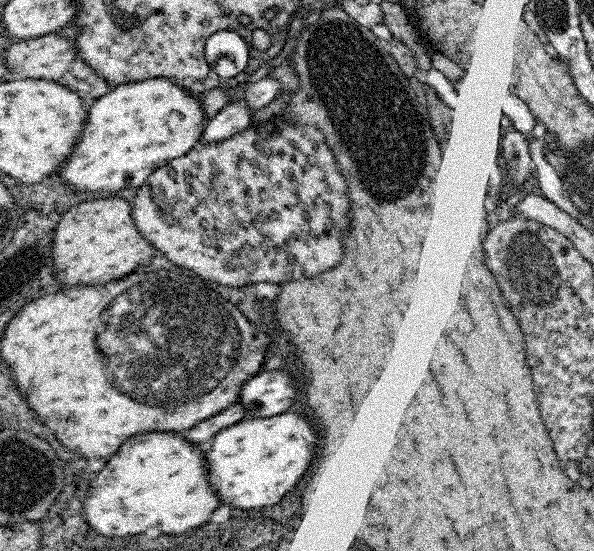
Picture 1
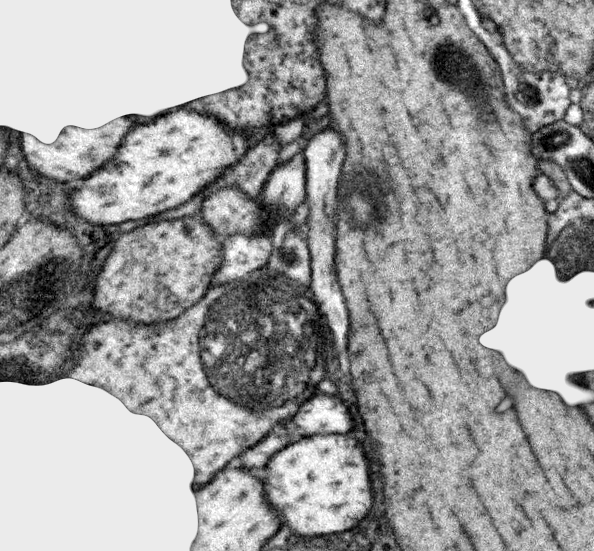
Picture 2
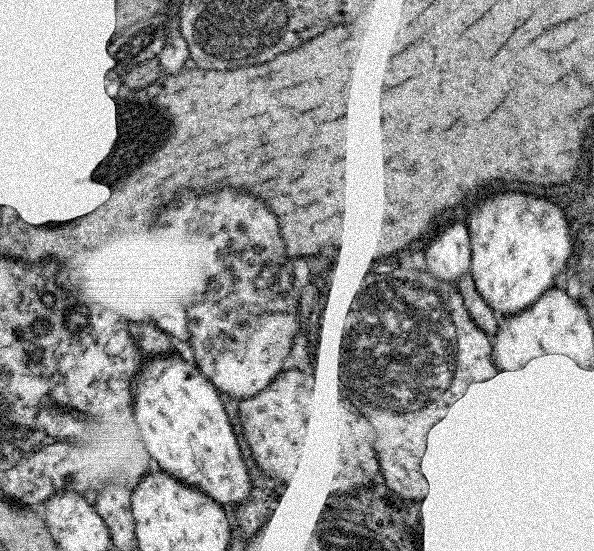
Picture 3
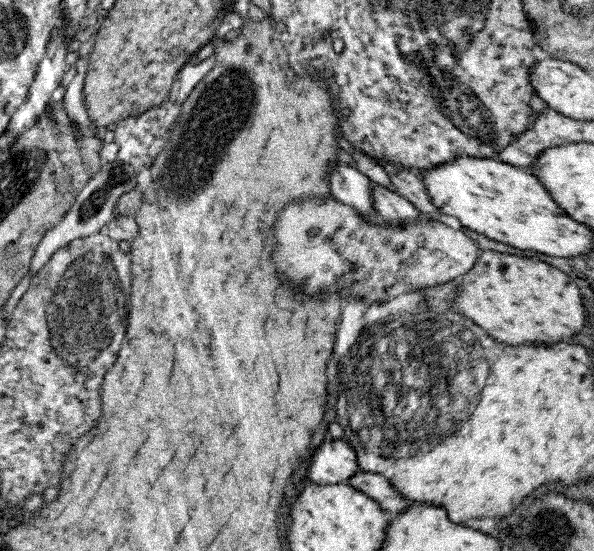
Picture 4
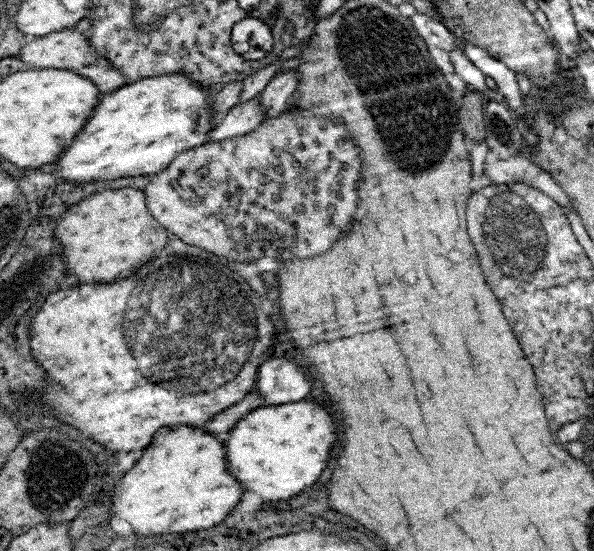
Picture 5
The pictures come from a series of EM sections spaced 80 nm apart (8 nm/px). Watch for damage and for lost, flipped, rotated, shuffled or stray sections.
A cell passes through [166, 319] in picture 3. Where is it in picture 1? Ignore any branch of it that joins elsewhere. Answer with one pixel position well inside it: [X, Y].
[237, 116]

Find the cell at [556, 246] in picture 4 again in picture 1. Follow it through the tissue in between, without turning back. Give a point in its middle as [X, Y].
[139, 126]

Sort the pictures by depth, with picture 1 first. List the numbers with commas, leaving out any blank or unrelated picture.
1, 5, 3, 4, 2

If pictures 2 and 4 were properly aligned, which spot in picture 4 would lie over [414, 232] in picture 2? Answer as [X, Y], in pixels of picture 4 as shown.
[262, 278]

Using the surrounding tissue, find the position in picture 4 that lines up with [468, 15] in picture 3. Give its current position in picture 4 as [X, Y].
[102, 496]

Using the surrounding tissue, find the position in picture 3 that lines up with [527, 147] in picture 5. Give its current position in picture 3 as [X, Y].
[145, 19]

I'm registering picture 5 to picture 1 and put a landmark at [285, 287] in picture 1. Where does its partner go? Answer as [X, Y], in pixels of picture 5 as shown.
[304, 267]

